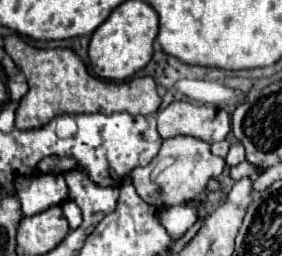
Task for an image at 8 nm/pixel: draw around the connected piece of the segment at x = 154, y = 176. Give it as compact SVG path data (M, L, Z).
M173 137L173 139L165 139L159 153L155 155L155 159L145 165L145 167L135 167L131 171L131 181L137 189L137 195L153 205L153 207L165 207L165 205L179 205L179 203L187 203L195 197L199 197L205 187L207 181L211 177L221 175L225 169L225 159L217 157L211 153L211 145L195 139L195 137Z

